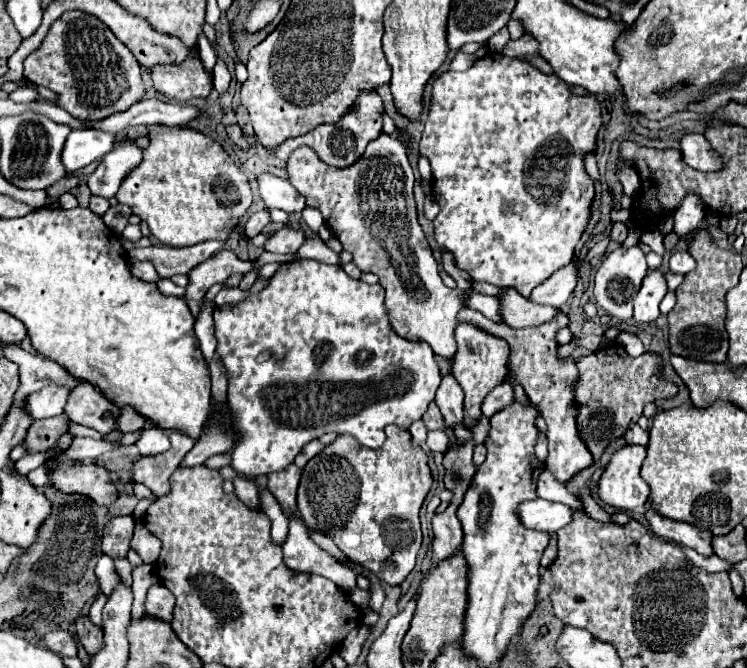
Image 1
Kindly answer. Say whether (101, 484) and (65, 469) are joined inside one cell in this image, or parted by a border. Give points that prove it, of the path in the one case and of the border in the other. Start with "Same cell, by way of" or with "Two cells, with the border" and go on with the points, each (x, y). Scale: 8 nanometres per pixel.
Same cell, by way of (82, 487)

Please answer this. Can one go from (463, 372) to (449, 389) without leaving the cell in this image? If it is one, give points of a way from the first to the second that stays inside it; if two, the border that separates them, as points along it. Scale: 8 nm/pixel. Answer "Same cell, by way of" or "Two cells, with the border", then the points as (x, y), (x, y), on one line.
Two cells, with the border (451, 375), (454, 376), (456, 380), (458, 380), (458, 384), (460, 384), (465, 394), (465, 425)

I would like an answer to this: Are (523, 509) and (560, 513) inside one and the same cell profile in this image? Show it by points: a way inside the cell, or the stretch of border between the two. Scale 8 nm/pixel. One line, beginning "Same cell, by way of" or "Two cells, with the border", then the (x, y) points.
Same cell, by way of (542, 515)

